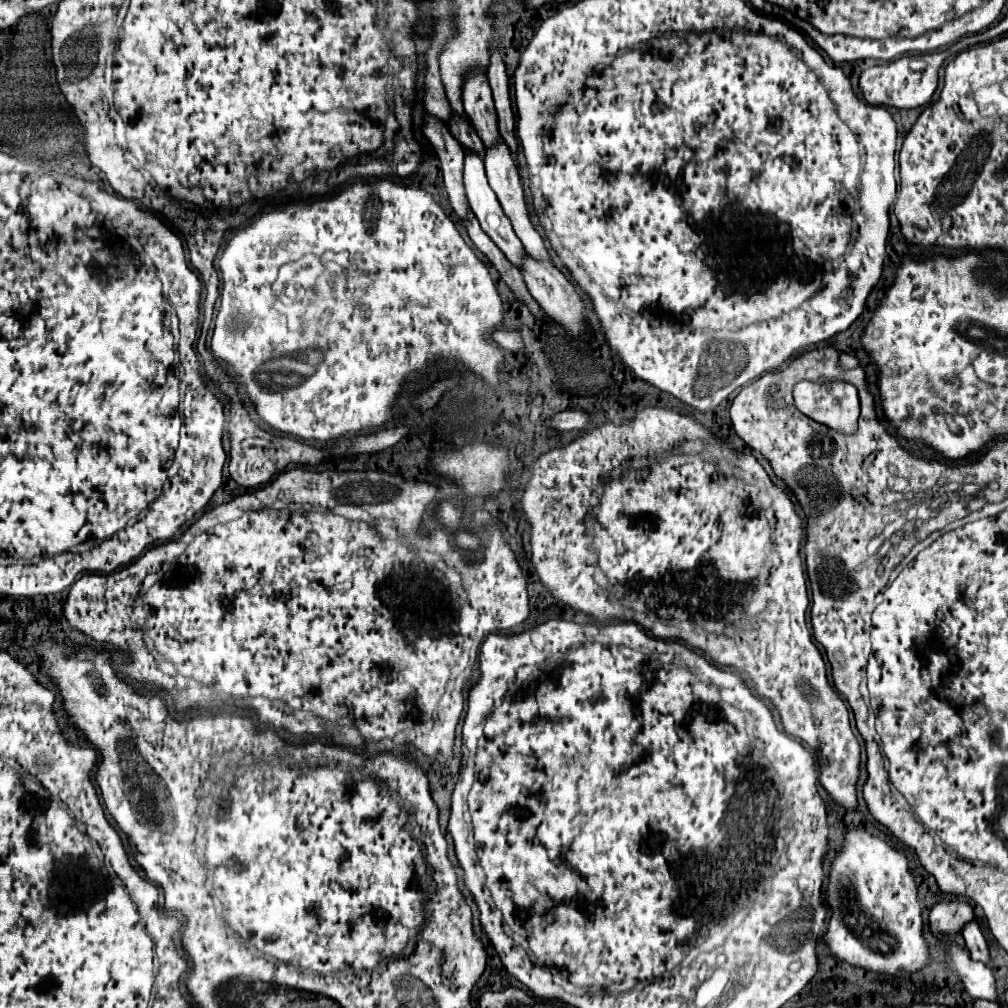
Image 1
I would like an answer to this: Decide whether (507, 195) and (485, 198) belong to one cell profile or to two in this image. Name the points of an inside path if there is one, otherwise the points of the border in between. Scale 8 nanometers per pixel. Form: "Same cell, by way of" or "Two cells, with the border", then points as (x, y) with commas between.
Two cells, with the border (483, 155), (485, 173), (488, 177), (490, 188), (496, 193), (498, 202), (512, 223), (516, 236), (522, 241), (524, 250)

